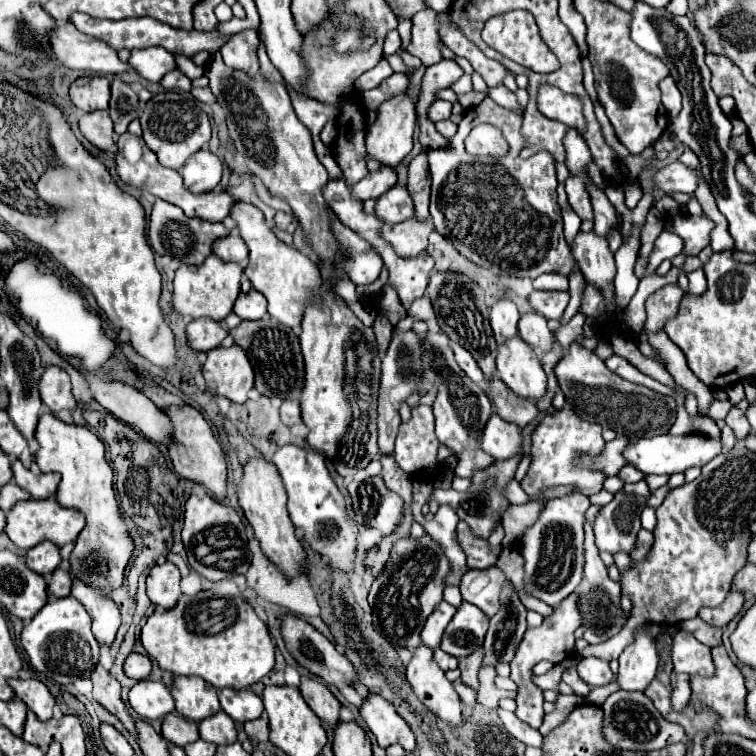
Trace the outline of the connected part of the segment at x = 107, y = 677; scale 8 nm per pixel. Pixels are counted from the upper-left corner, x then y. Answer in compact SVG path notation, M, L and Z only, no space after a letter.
M96 666L94 674L92 674L92 682L94 682L94 700L98 700L108 712L112 712L114 716L120 718L120 722L126 726L126 730L130 730L132 736L136 736L136 726L132 716L126 710L126 704L120 696L120 682L102 666Z

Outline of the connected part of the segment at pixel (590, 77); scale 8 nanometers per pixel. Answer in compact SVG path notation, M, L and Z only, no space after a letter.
M582 58L582 66L584 66L584 86L592 98L592 102L598 102L598 94L594 88L594 74L592 74L592 64L588 58Z

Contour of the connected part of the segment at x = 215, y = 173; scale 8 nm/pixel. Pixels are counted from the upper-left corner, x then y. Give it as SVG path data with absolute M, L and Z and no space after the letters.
M202 148L196 156L188 158L188 164L184 164L180 174L190 192L208 192L214 190L222 178L222 160L208 148Z

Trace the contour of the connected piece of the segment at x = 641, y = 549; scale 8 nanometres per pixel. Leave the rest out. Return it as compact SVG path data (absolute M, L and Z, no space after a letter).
M640 530L640 534L638 534L638 546L636 546L636 552L632 552L630 557L634 561L644 560L646 556L648 556L648 552L650 552L650 548L652 548L652 544L654 544L654 536L652 536L652 532L648 532L648 530Z

